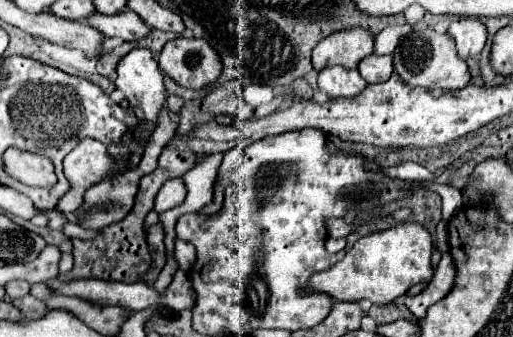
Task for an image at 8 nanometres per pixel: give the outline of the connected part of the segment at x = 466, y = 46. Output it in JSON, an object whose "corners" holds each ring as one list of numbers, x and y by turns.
{"corners":[[455,19,447,33,455,39,457,51,463,59,479,55,487,41,487,27,477,19]]}

